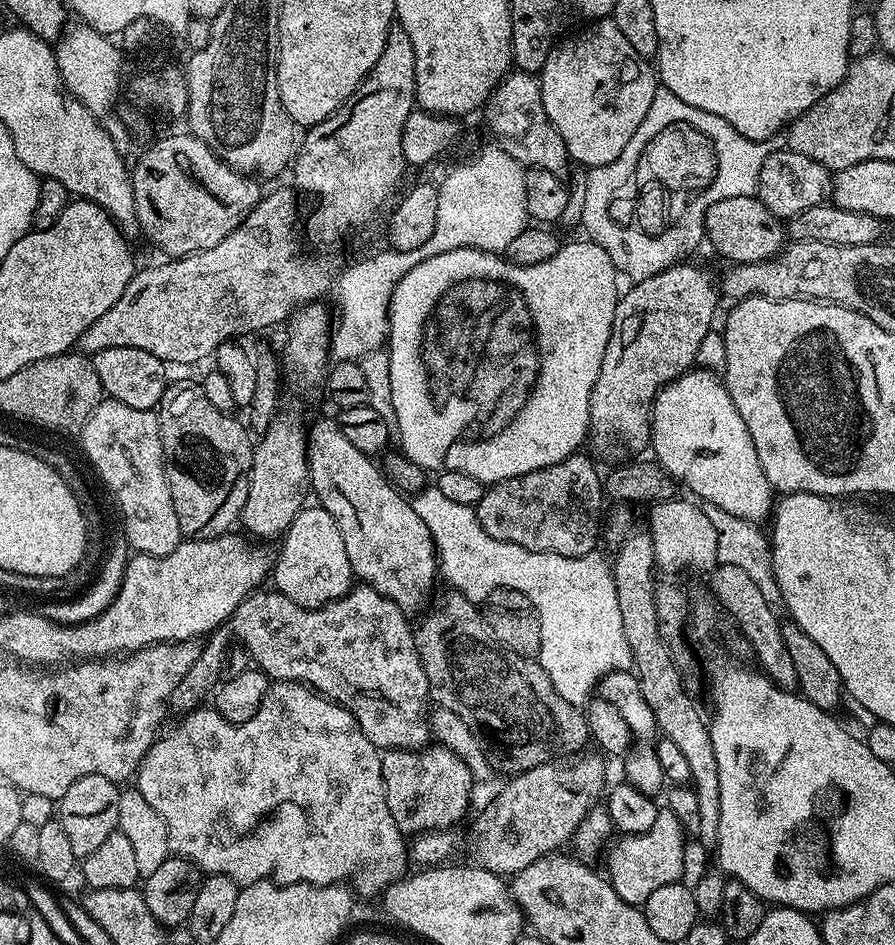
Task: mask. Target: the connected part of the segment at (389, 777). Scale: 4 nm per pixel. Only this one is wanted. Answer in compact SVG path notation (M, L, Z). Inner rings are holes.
M393 748L385 751L380 761L386 806L390 806L390 814L401 832L419 834L448 830L467 814L468 803L472 800L474 777L466 762L462 762L462 758L458 758L458 754L449 748Z

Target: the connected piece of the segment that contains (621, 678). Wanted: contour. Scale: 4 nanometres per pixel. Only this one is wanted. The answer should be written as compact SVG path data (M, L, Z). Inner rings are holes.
M632 670L627 672L611 672L601 677L598 681L599 699L610 702L626 718L626 726L630 726L634 747L627 753L624 764L623 779L629 784L633 784L638 790L642 790L646 795L655 797L656 791L660 787L665 787L666 781L662 774L662 766L658 766L658 754L654 741L658 736L658 729L654 718L654 713L650 710L649 703L642 696L642 686L639 685L639 678Z

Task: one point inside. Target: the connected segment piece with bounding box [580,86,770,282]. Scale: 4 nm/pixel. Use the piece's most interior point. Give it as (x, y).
(678, 146)

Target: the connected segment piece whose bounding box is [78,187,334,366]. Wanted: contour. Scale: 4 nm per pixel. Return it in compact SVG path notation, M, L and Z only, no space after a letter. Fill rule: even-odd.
M291 187L288 188L276 188L269 196L267 193L267 195L258 202L258 206L254 206L254 210L251 214L249 214L234 231L231 231L226 238L222 238L222 240L218 242L218 245L208 247L206 250L196 251L192 255L163 261L164 264L150 266L142 270L137 269L133 273L130 282L127 284L126 290L122 292L121 298L118 298L114 306L106 310L105 314L102 314L93 325L88 326L80 335L79 349L85 355L93 356L100 353L102 350L127 346L130 349L146 350L147 353L154 354L156 358L170 366L172 366L172 364L196 364L206 358L211 359L215 355L216 348L220 343L227 343L234 337L240 338L243 332L256 332L259 328L272 328L275 324L280 323L280 325L283 325L297 308L302 308L306 304L319 301L321 299L319 296L322 295L327 288L329 291L329 289L333 287L332 264L328 260L312 260L309 264L296 264L296 232L298 236L298 220L296 224L297 193L293 191Z

